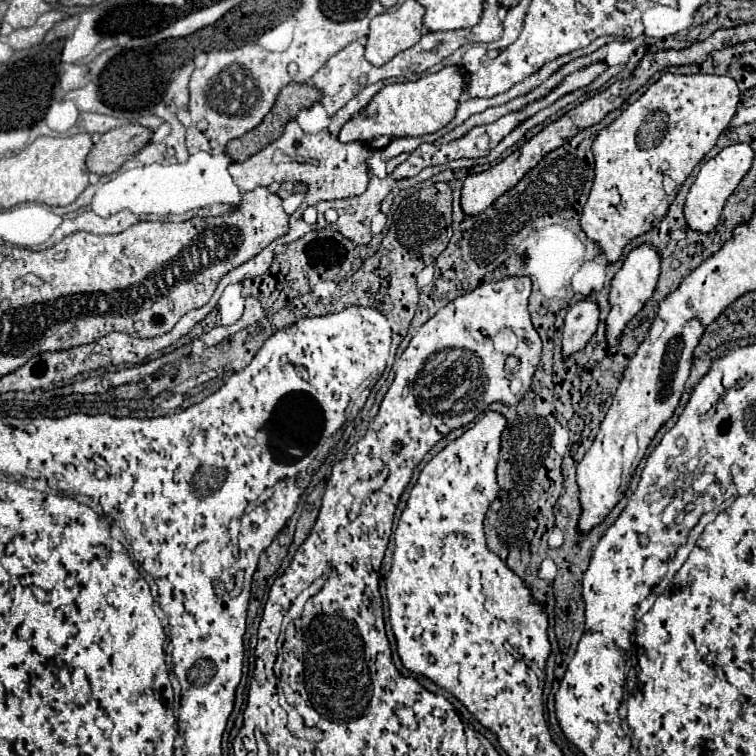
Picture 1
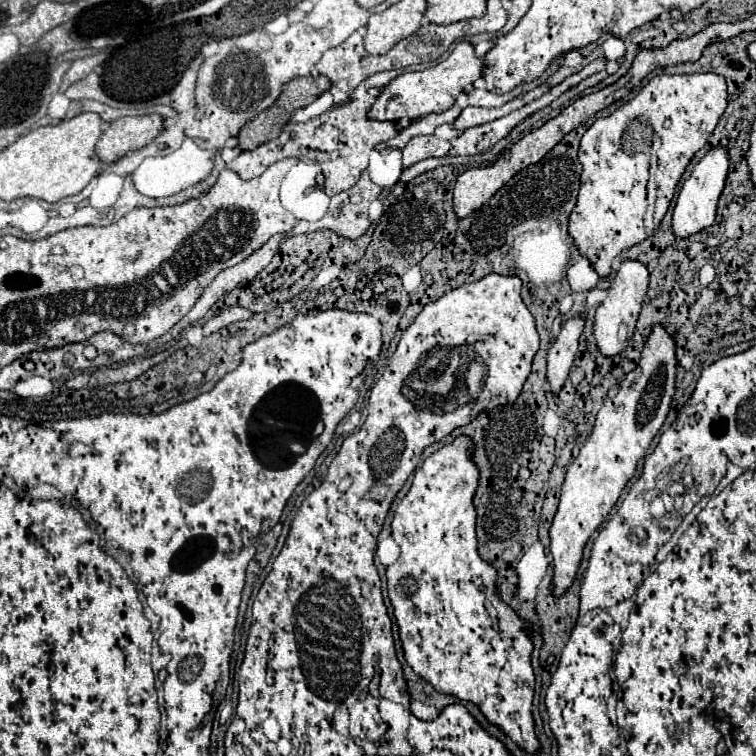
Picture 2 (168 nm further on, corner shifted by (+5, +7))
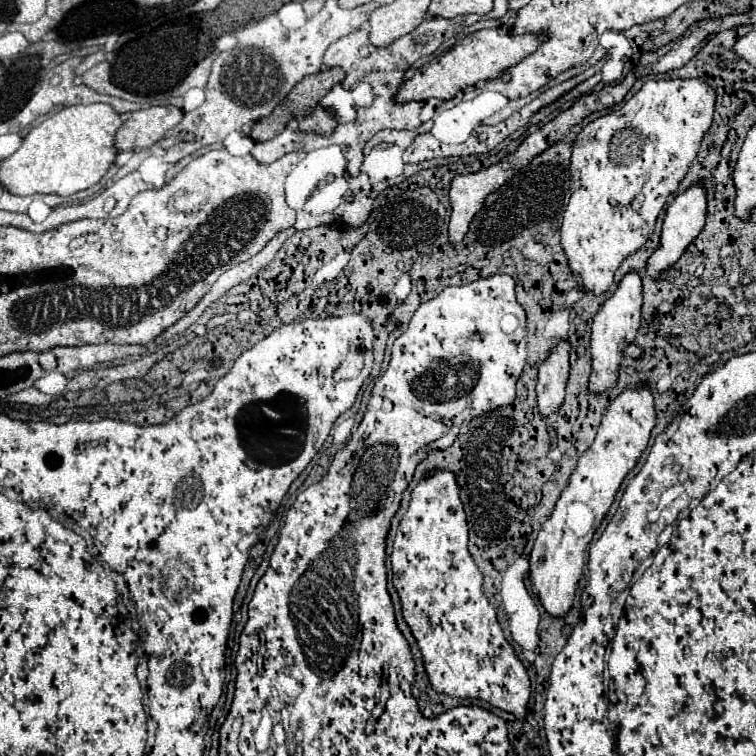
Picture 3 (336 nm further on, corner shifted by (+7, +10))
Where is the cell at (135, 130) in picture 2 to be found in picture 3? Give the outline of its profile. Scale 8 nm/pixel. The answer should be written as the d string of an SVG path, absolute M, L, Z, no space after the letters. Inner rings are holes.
M153 106L123 116L123 124L115 134L115 150L139 150L155 144L161 136L177 126L183 112L175 106Z

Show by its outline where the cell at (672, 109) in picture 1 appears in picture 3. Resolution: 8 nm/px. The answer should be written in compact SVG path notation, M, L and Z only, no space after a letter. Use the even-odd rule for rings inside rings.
M701 78L647 80L621 108L589 122L577 134L569 168L571 198L563 214L561 246L569 258L571 272L579 276L587 290L595 294L609 290L619 264L649 240L659 212L663 210L669 194L677 190L679 182L689 172L703 136L711 128L713 110L715 90Z

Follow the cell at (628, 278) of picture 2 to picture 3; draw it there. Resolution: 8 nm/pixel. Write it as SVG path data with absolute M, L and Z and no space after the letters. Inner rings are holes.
M629 270L621 278L615 294L595 314L590 340L590 350L593 354L593 374L589 378L589 390L591 392L603 392L603 390L615 386L621 356L623 356L625 348L637 336L637 328L639 328L639 320L641 320L641 298L643 298L641 276L635 270Z

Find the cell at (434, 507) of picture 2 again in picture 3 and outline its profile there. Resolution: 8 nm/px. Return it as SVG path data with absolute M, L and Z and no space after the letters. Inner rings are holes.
M427 470L425 478L417 482L393 542L393 586L401 598L403 620L411 628L411 634L423 654L425 672L433 690L451 698L481 698L499 710L511 712L517 720L523 720L531 694L529 676L517 658L515 648L507 642L503 628L497 622L495 608L483 594L483 574L467 550L469 528L459 494L461 488L457 484L457 474L449 470Z

